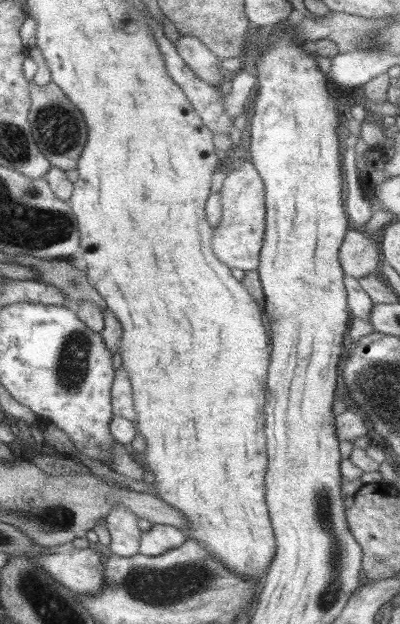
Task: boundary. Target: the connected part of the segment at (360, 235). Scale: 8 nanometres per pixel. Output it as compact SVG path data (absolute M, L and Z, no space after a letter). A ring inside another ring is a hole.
M349 229L339 249L339 262L345 275L358 280L378 272L380 268L378 244L363 230Z

